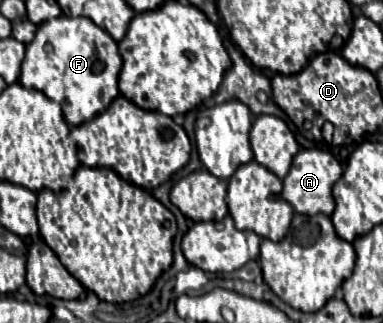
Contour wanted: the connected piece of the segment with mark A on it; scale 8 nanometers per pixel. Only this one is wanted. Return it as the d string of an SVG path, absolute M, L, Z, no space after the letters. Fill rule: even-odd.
M301 149L297 157L293 159L289 175L283 179L283 197L293 205L293 209L301 215L317 215L325 213L331 215L335 209L335 201L331 195L333 183L341 177L343 169L341 163L323 149Z

